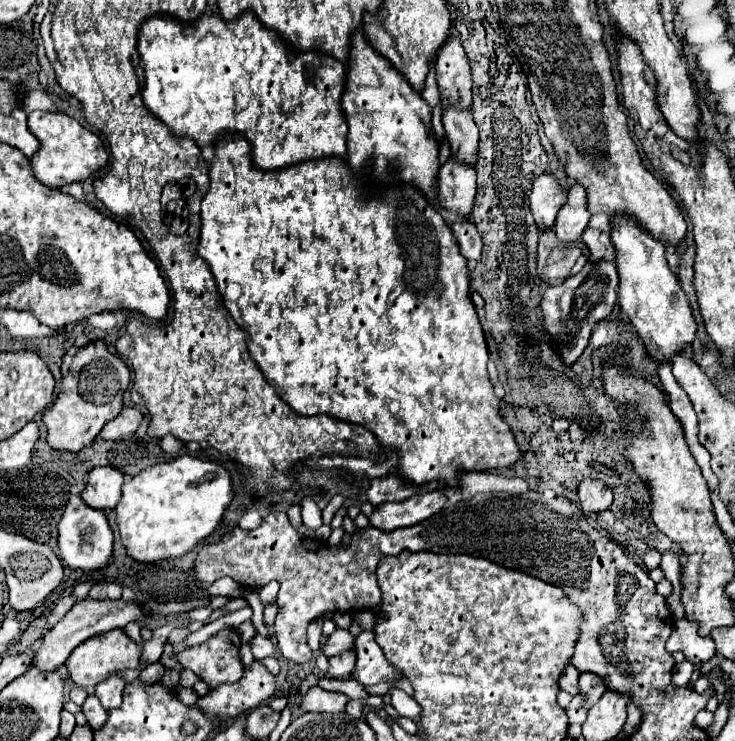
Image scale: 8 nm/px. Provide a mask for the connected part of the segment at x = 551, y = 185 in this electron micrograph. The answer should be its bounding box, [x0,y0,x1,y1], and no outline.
[529,173,567,229]

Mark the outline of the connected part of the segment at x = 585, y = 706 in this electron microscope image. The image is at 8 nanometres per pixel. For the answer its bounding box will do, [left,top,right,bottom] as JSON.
[567,673,607,725]

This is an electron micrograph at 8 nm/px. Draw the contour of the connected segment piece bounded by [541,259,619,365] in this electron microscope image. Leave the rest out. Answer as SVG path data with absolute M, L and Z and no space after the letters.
M589 259L577 275L571 275L561 285L549 287L545 291L541 301L541 309L545 315L545 329L559 343L557 349L561 351L565 363L571 365L577 361L577 357L585 351L597 321L611 315L613 305L617 301L617 283L619 283L617 269L611 261Z

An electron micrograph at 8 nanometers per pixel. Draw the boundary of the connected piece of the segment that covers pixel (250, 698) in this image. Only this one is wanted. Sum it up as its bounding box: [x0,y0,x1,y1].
[197,661,275,721]

